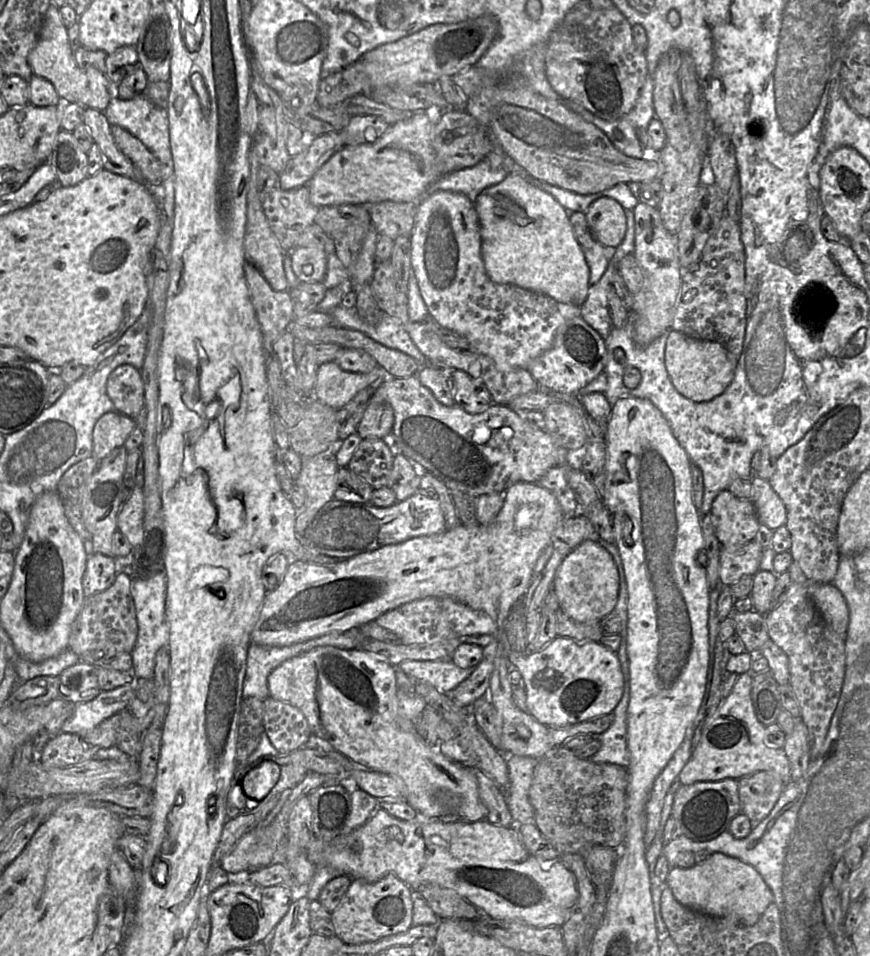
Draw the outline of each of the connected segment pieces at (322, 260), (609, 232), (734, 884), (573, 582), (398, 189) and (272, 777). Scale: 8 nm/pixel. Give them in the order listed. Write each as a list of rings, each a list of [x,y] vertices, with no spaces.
[[[295,247],[289,255],[293,272],[302,283],[322,282],[328,263],[328,255],[322,247]]]
[[[611,197],[594,201],[586,212],[593,237],[604,246],[617,248],[623,241],[627,229],[625,209]]]
[[[712,853],[705,861],[690,868],[672,867],[666,879],[666,886],[672,890],[677,901],[688,908],[747,926],[755,924],[774,900],[771,889],[754,867],[722,853]]]
[[[587,540],[564,558],[556,571],[552,589],[558,597],[560,609],[568,617],[580,623],[592,623],[600,622],[614,610],[618,600],[619,584],[618,569],[611,554],[598,541]]]
[[[414,112],[407,119],[389,126],[374,143],[346,146],[333,154],[307,183],[310,201],[317,207],[340,204],[371,205],[391,200],[413,202],[442,175],[438,170],[438,160],[432,147],[434,116],[428,112]]]
[[[266,759],[244,775],[242,786],[248,796],[263,800],[276,785],[279,776],[279,765]]]

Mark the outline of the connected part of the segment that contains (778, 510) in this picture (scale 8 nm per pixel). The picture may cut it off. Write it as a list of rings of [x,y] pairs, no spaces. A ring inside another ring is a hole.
[[[753,477],[751,481],[752,502],[755,505],[759,522],[772,531],[784,526],[787,519],[787,510],[769,481],[759,477]]]

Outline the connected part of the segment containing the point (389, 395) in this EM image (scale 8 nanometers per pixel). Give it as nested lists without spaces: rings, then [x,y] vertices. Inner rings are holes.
[[[416,376],[386,377],[374,390],[370,401],[386,401],[394,411],[394,424],[390,442],[420,469],[440,479],[449,490],[459,490],[478,498],[484,494],[505,493],[517,482],[537,483],[551,468],[567,463],[569,450],[557,444],[546,430],[530,425],[509,407],[493,403],[487,410],[470,414],[459,405],[446,406],[423,386]]]

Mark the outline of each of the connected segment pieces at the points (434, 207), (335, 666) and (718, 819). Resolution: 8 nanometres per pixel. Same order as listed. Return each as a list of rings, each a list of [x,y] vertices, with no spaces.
[[[437,190],[421,200],[418,208],[416,209],[414,226],[411,235],[411,268],[417,278],[419,290],[428,308],[429,315],[434,318],[437,324],[462,335],[469,343],[469,351],[489,356],[497,364],[507,364],[511,367],[518,367],[527,370],[528,365],[534,359],[550,348],[556,330],[567,321],[581,316],[581,307],[579,306],[561,303],[546,295],[525,290],[514,285],[497,284],[489,278],[482,256],[482,238],[475,203],[462,193]]]
[[[321,646],[291,658],[276,667],[268,676],[268,688],[269,697],[289,703],[301,710],[307,719],[312,733],[328,740],[335,750],[372,771],[384,773],[394,777],[396,780],[400,780],[405,787],[405,801],[426,819],[465,820],[469,822],[486,820],[488,810],[479,798],[477,779],[473,770],[470,767],[452,761],[439,751],[435,751],[419,734],[416,722],[409,721],[400,716],[394,665],[375,657],[371,652],[361,648],[342,649],[334,646]]]
[[[726,779],[681,785],[670,815],[677,821],[681,834],[694,841],[709,841],[728,830],[731,820],[741,813],[738,784],[738,780]]]

